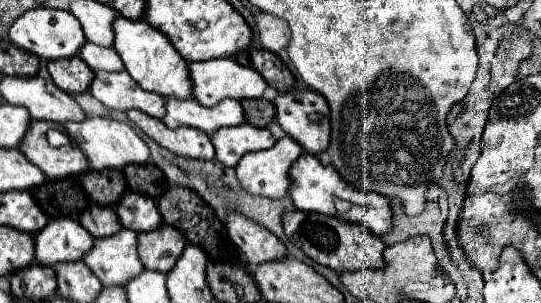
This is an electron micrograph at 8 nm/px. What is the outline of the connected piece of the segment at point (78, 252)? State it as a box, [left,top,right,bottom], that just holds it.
[33,217,93,265]

